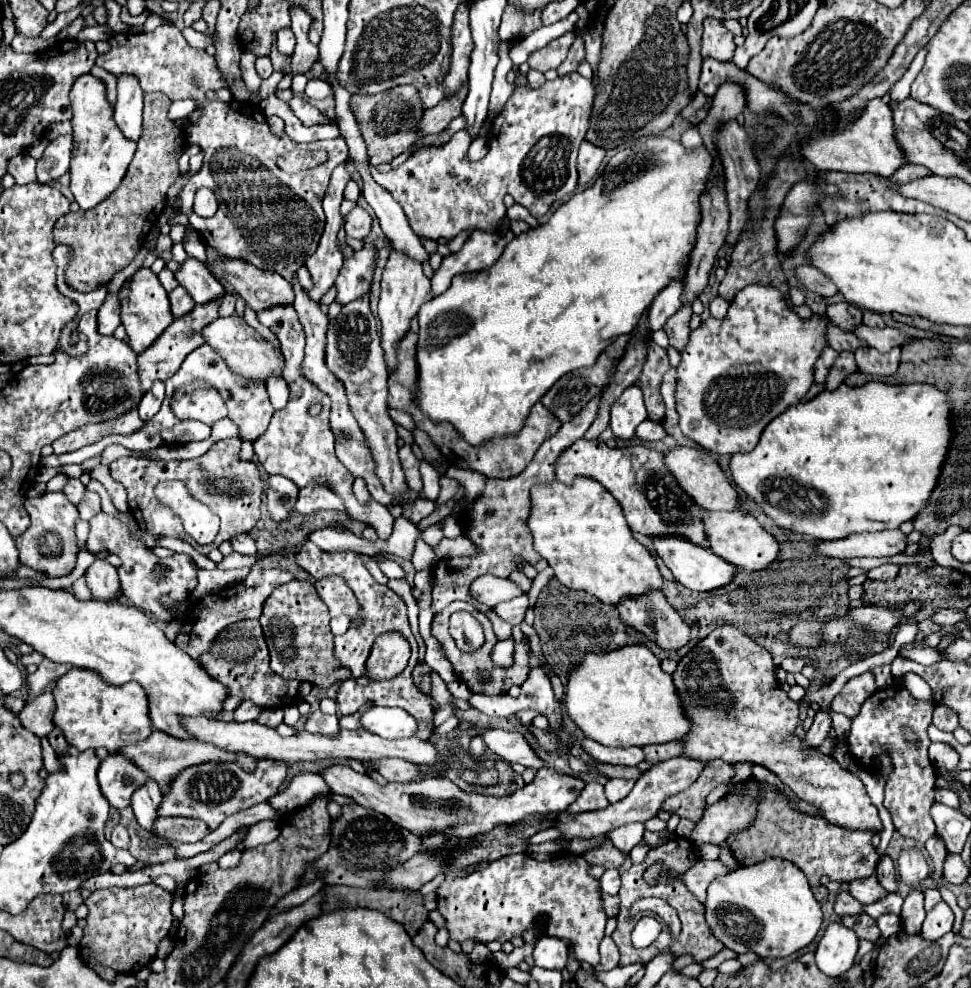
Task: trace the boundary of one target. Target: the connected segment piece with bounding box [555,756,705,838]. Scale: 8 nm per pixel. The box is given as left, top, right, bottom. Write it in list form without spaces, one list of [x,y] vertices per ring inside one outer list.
[[[685,756],[659,762],[651,770],[643,772],[643,776],[637,780],[635,788],[621,802],[611,804],[605,810],[595,810],[595,812],[585,812],[585,814],[575,814],[575,816],[571,816],[569,812],[561,812],[555,828],[565,832],[565,838],[575,838],[575,836],[591,838],[591,836],[597,836],[597,834],[609,834],[611,830],[615,830],[623,824],[647,822],[649,818],[653,818],[659,812],[659,806],[663,804],[665,798],[669,798],[673,794],[679,794],[685,788],[689,788],[699,778],[703,768],[705,768],[705,762],[691,760],[691,758],[685,758]]]

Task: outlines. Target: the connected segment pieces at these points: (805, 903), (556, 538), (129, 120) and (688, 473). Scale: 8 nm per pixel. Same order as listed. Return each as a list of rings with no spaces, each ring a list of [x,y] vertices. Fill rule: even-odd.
[[[767,858],[753,866],[741,866],[711,882],[707,890],[707,924],[733,952],[755,952],[761,960],[791,956],[813,942],[823,912],[803,872],[781,858]]]
[[[577,478],[573,486],[555,480],[547,486],[533,486],[533,510],[529,528],[535,550],[555,570],[555,578],[571,588],[585,590],[603,604],[617,606],[621,600],[643,596],[663,588],[663,576],[651,552],[633,538],[619,502],[591,478]]]
[[[133,76],[117,78],[117,104],[115,104],[115,122],[125,138],[137,142],[143,130],[143,90]]]
[[[677,446],[677,448],[673,448],[671,452],[665,454],[665,464],[673,472],[673,476],[677,478],[679,486],[683,490],[687,490],[687,494],[691,498],[695,498],[695,502],[699,506],[703,506],[705,510],[743,510],[739,506],[739,502],[737,502],[739,494],[731,486],[725,472],[721,470],[721,466],[717,462],[717,456],[713,456],[713,454],[705,452],[705,450]]]

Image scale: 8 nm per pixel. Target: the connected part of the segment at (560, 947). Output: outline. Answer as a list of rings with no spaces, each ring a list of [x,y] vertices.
[[[543,936],[533,948],[535,966],[547,970],[563,970],[567,964],[567,944],[553,936]]]

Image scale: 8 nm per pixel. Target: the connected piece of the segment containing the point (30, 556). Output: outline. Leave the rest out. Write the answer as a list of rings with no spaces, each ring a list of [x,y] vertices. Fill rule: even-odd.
[[[51,492],[25,500],[25,510],[31,516],[31,526],[19,538],[15,538],[21,564],[43,572],[49,578],[67,576],[77,562],[77,538],[75,522],[79,518],[77,508],[63,496],[63,492]]]

